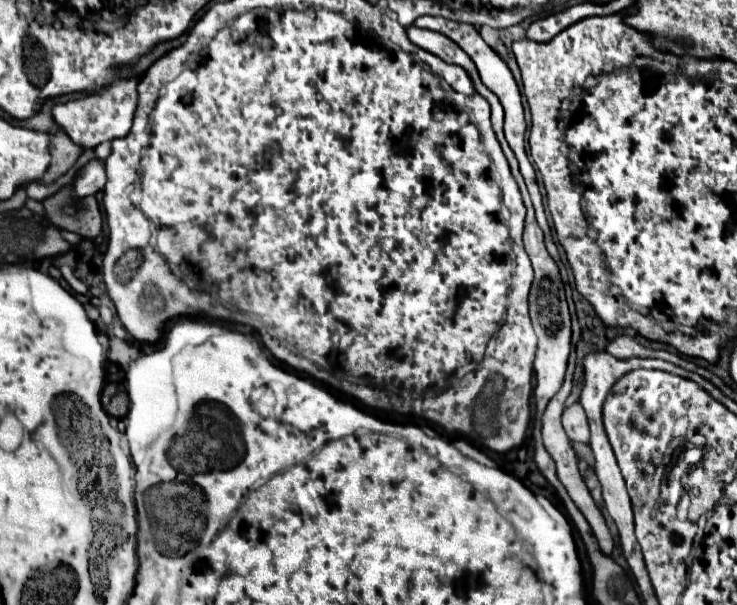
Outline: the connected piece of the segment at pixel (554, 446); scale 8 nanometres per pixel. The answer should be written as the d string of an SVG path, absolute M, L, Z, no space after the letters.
M572 348L570 358L568 358L568 370L566 370L566 376L564 376L564 384L562 384L560 390L554 394L554 398L548 402L546 412L544 412L544 416L542 416L542 440L544 440L544 448L548 450L548 454L552 456L552 460L556 462L556 474L558 474L560 482L564 484L564 488L568 490L568 496L572 498L572 502L576 502L576 506L580 508L580 512L582 512L584 518L588 520L588 524L590 524L590 528L592 528L592 532L594 532L594 536L596 536L596 540L598 540L598 544L600 544L602 554L610 556L610 552L612 552L612 548L614 548L610 530L608 530L608 526L606 526L602 514L600 514L600 510L596 508L596 504L594 504L594 500L592 500L592 496L590 496L590 492L588 492L584 480L580 478L580 472L578 472L578 458L576 458L576 454L574 454L574 450L572 450L572 446L570 446L570 440L568 440L568 436L566 436L562 424L560 424L560 416L562 416L562 410L564 410L564 402L566 402L570 390L572 390L574 362L576 362L576 352L574 352L574 348Z

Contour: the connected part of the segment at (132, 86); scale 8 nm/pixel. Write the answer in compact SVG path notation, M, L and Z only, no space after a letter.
M116 78L104 90L92 96L70 100L66 104L56 104L52 110L52 118L56 126L72 138L74 144L78 144L82 150L94 150L98 144L124 138L130 132L134 110L136 110L136 98L138 98L136 86L138 86L138 78L128 78L128 80Z

